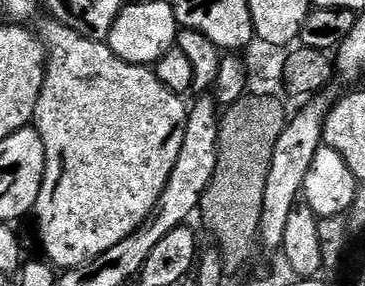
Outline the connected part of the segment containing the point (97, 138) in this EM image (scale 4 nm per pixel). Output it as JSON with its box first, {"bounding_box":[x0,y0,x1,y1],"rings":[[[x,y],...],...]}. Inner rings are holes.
{"bounding_box":[33,18,188,269],"rings":[[[44,18],[41,38],[44,47],[47,48],[47,72],[41,85],[41,93],[37,97],[37,109],[33,126],[38,131],[41,141],[45,145],[45,173],[41,193],[35,202],[33,219],[39,222],[39,239],[43,242],[42,254],[56,268],[70,269],[82,267],[90,259],[96,259],[101,253],[113,249],[117,241],[125,241],[129,233],[137,230],[144,221],[151,216],[151,210],[157,205],[165,185],[169,181],[169,173],[173,173],[173,165],[177,165],[177,157],[181,153],[181,141],[185,141],[185,125],[187,124],[188,104],[180,96],[175,95],[161,81],[157,81],[154,70],[150,66],[139,67],[135,63],[126,63],[113,53],[113,49],[106,42],[98,39],[90,39],[73,29],[69,29],[60,23],[58,19]]]}

